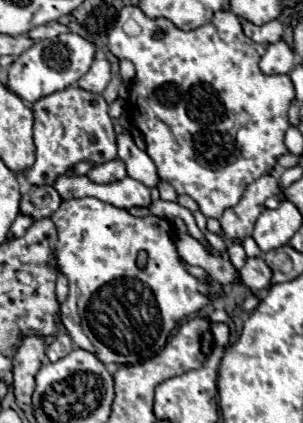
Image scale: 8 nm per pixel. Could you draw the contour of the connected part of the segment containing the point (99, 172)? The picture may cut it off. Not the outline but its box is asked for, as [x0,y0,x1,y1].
[88,159,126,183]

